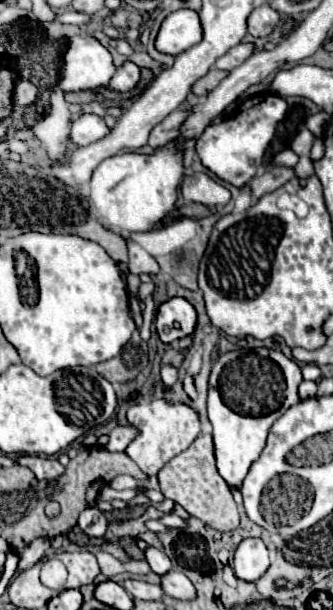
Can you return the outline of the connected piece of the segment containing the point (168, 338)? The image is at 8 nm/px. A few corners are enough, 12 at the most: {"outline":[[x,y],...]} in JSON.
{"outline":[[186,298],[158,308],[156,330],[164,344],[190,336],[198,314]]}

